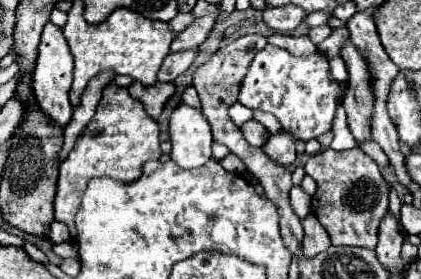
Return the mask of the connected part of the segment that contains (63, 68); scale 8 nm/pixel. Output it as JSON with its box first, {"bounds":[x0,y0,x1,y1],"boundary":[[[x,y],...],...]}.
{"bounds":[34,22,74,128],"boundary":[[[48,22],[44,26],[42,40],[38,46],[38,60],[36,60],[36,70],[34,70],[34,96],[42,112],[50,116],[50,120],[56,126],[62,126],[62,128],[70,122],[70,116],[72,116],[72,106],[68,100],[68,92],[72,84],[72,70],[74,70],[74,62],[72,62],[66,38],[62,36],[62,28]]]}

